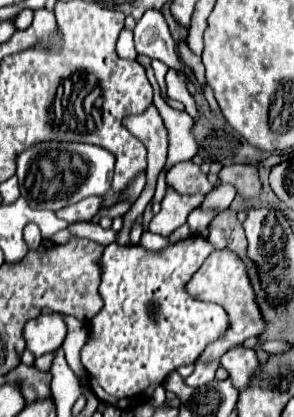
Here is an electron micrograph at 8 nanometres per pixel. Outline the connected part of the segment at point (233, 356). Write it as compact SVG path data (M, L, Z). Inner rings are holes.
M237 345L223 355L223 367L229 371L233 385L241 391L247 387L251 375L257 371L259 361L257 361L257 355L253 349L245 349L245 347Z

